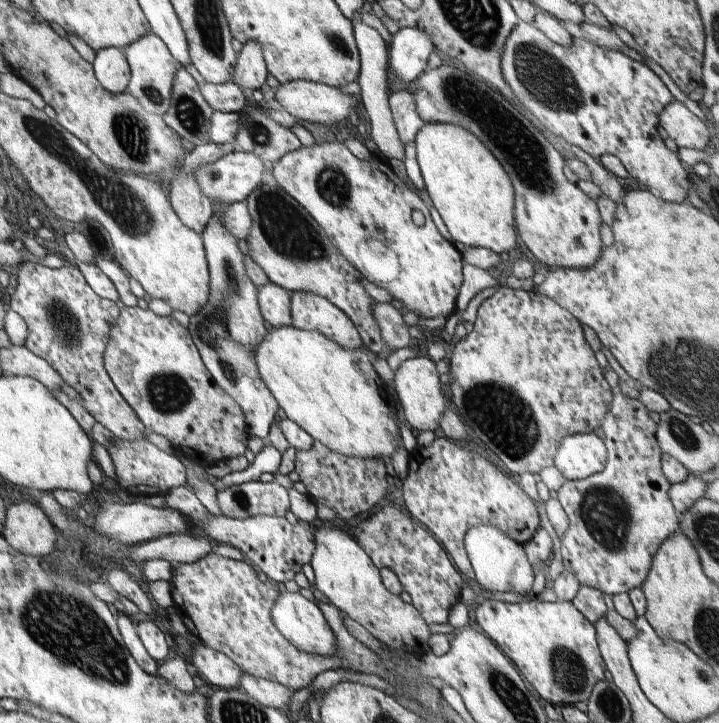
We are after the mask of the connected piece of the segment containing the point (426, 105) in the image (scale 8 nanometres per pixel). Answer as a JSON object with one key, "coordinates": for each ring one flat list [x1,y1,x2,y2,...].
{"coordinates":[[441,65,437,69,428,69,422,73,417,79,412,83,413,88,410,89,415,94,416,106,418,114,423,118,425,123,452,123,455,125,462,125,462,128,467,128,470,132,473,132,474,136,477,136,494,154,497,156,497,159,501,162,502,166,506,168,507,173,511,176,511,181,513,182,513,187,515,190,515,223,516,228,518,229,518,234,520,234,521,240,519,241,523,249,531,256,535,257,542,264,547,264,550,269,587,269,593,266,594,263,598,262,598,259,603,253,603,243,602,238,600,237,600,225,603,223,602,218,600,217,600,212,598,211,598,205,594,199,590,199,576,183,570,182,566,179,564,175,564,165,566,164,566,155,560,156,560,152,540,134,538,128,534,128,530,124,530,120,518,112,504,96,500,96,498,92,494,92,486,81,482,82,482,79,476,78,476,74,469,72,468,70,459,70,458,68,452,66]]}

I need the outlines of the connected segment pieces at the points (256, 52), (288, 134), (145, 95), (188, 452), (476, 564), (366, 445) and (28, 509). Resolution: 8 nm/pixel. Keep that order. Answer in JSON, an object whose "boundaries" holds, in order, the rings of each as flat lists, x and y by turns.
{"boundaries":[[[249,40,243,44,240,52,237,74,232,82,236,83,240,88,260,89,266,82,266,76,269,73,262,45,257,40]],[[251,104,240,114,243,120,241,121,241,128,237,132,234,148,236,151,257,154,259,157,262,157,266,164,271,165,288,155,289,152,300,150,303,147,300,144,300,140,294,136,292,130,284,128,281,124,275,123,269,116,258,112,255,104]],[[154,32,144,35,124,48,131,68,131,80,126,92,135,96,147,111,163,116,169,110,175,77,182,64,173,56,165,41]],[[124,306,116,323,111,326,105,348,105,369,116,388,134,408,147,430,167,438,181,454,208,462,236,459,246,452,247,418,243,408,215,381,206,369,196,344,187,328,171,316,154,316,154,312,138,306]],[[477,525,466,534,465,544,477,582,480,584,479,588,485,588,492,593,514,592,514,594,526,594,530,590,536,590,528,554,522,544,513,541,501,530,490,525]],[[293,325,274,327,255,351,260,376,278,401,282,416,293,420,315,441,336,453,360,459,386,459,400,446,400,430,392,406,394,394,374,369,372,357,364,346,347,349,318,331,305,331]],[[23,501,6,509,5,539,22,554,43,558,55,550,58,530,39,505]]]}

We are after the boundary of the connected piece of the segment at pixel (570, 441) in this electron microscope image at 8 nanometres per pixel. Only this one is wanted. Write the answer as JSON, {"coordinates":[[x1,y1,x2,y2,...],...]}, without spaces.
{"coordinates":[[594,433,575,434,562,439,555,467,570,481,602,472,607,461,604,441]]}

